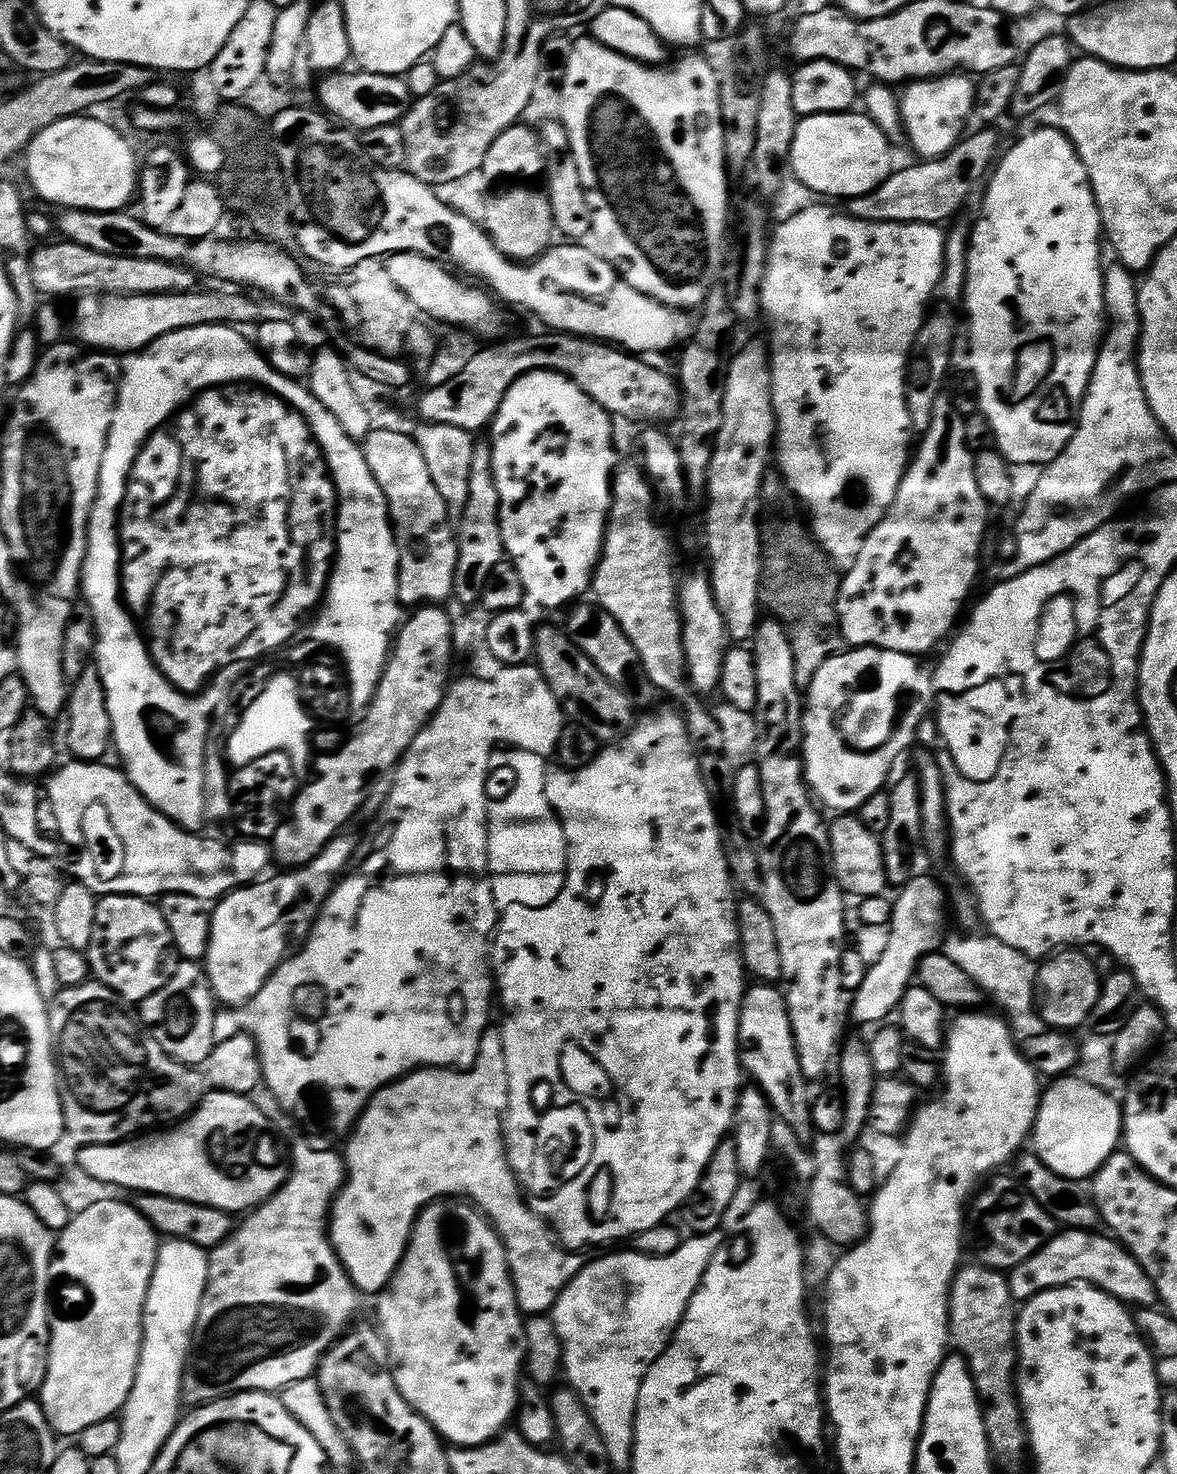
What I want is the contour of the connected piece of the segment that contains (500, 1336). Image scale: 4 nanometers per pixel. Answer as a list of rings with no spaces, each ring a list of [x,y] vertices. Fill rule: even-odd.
[[[445,1198],[443,1200],[437,1200],[434,1204],[429,1204],[427,1208],[423,1208],[420,1212],[420,1216],[416,1220],[416,1224],[412,1227],[412,1237],[408,1243],[408,1249],[406,1254],[402,1258],[402,1262],[396,1268],[395,1274],[392,1276],[392,1281],[388,1283],[388,1287],[383,1292],[379,1293],[378,1300],[380,1305],[377,1306],[376,1312],[380,1315],[380,1324],[378,1323],[379,1331],[384,1337],[384,1343],[388,1346],[388,1359],[390,1361],[390,1367],[392,1369],[392,1377],[394,1382],[398,1386],[398,1390],[402,1394],[402,1398],[406,1398],[406,1402],[409,1406],[419,1414],[423,1420],[425,1420],[437,1434],[441,1436],[449,1445],[457,1448],[477,1448],[483,1444],[490,1443],[491,1440],[496,1439],[501,1435],[513,1423],[516,1415],[516,1407],[518,1406],[518,1390],[520,1389],[520,1381],[525,1375],[526,1369],[524,1366],[524,1351],[526,1350],[526,1334],[524,1333],[524,1321],[526,1319],[523,1312],[521,1312],[518,1302],[516,1301],[516,1291],[512,1285],[512,1275],[510,1274],[510,1261],[508,1259],[508,1252],[504,1248],[504,1241],[496,1232],[495,1227],[490,1225],[490,1221],[479,1207],[473,1206],[471,1203],[465,1202],[460,1198]]]

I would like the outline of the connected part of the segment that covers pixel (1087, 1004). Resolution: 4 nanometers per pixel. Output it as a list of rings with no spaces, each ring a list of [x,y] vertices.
[[[1061,950],[1039,965],[1035,1009],[1047,1027],[1052,1030],[1083,1029],[1100,997],[1102,980],[1095,972],[1093,957],[1083,956],[1080,950]]]

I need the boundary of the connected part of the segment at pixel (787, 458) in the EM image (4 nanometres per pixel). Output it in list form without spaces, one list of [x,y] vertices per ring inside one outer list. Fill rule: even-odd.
[[[817,206],[775,225],[768,241],[768,261],[764,267],[764,277],[760,280],[760,311],[763,319],[768,319],[772,405],[776,411],[775,463],[780,463],[778,471],[784,477],[787,491],[791,495],[793,492],[804,503],[804,508],[808,511],[807,523],[812,535],[816,537],[816,543],[827,552],[829,560],[837,565],[850,566],[862,550],[862,542],[868,537],[870,530],[874,530],[874,526],[878,526],[878,522],[882,522],[892,508],[900,484],[904,481],[904,473],[908,471],[910,449],[913,447],[912,436],[914,437],[906,387],[908,366],[916,346],[916,335],[922,330],[926,319],[924,307],[931,302],[932,296],[934,300],[937,295],[944,273],[946,232],[939,224],[862,222],[840,212],[831,212],[828,208]]]

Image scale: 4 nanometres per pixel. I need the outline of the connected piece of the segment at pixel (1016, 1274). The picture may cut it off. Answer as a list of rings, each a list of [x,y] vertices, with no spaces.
[[[1096,1230],[1061,1231],[1053,1240],[1049,1240],[1046,1246],[1042,1246],[1042,1250],[1038,1250],[1038,1254],[1026,1258],[1026,1262],[1022,1262],[1018,1267],[1011,1269],[1007,1273],[1007,1277],[1013,1301],[1027,1302],[1046,1290],[1061,1288],[1067,1284],[1093,1284],[1095,1288],[1100,1288],[1125,1306],[1136,1304],[1137,1309],[1153,1307],[1157,1303],[1158,1297],[1154,1282],[1150,1282],[1146,1270],[1142,1270],[1139,1262],[1129,1254],[1128,1249],[1119,1240],[1108,1234],[1099,1236],[1098,1233],[1099,1231]]]

